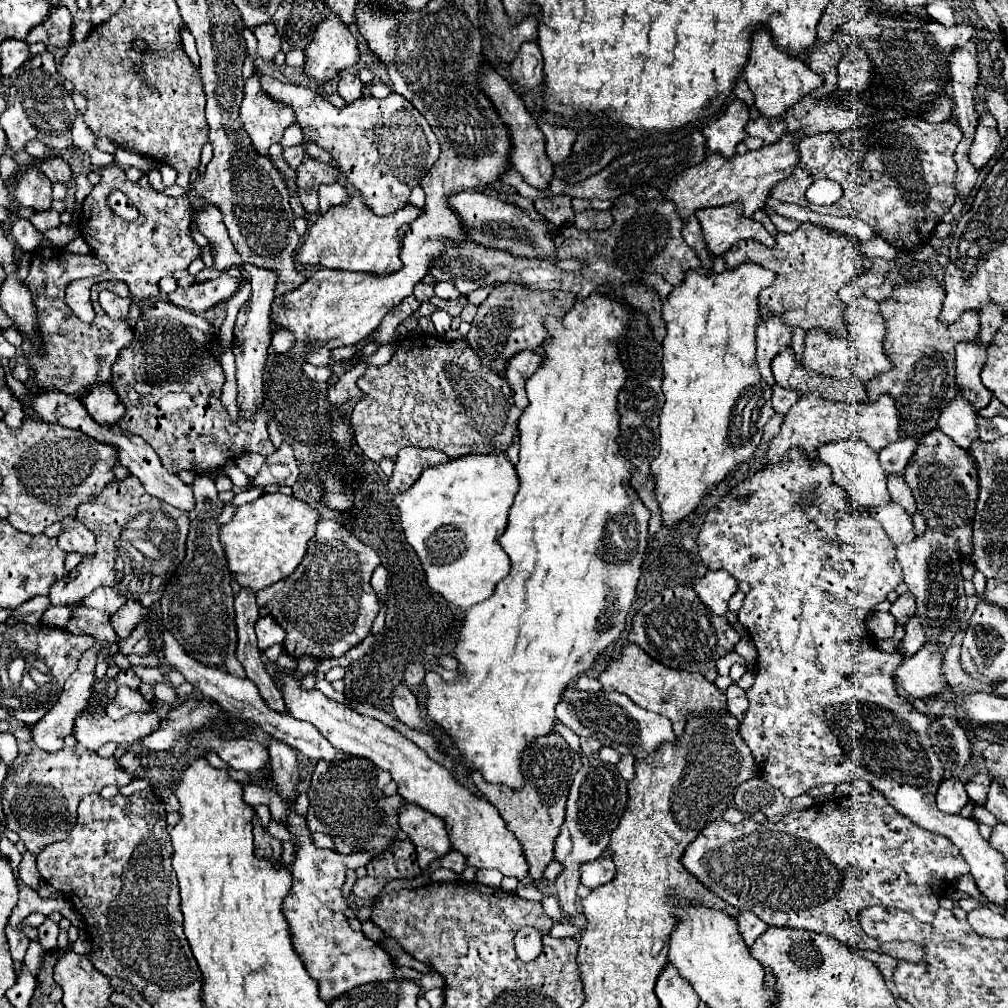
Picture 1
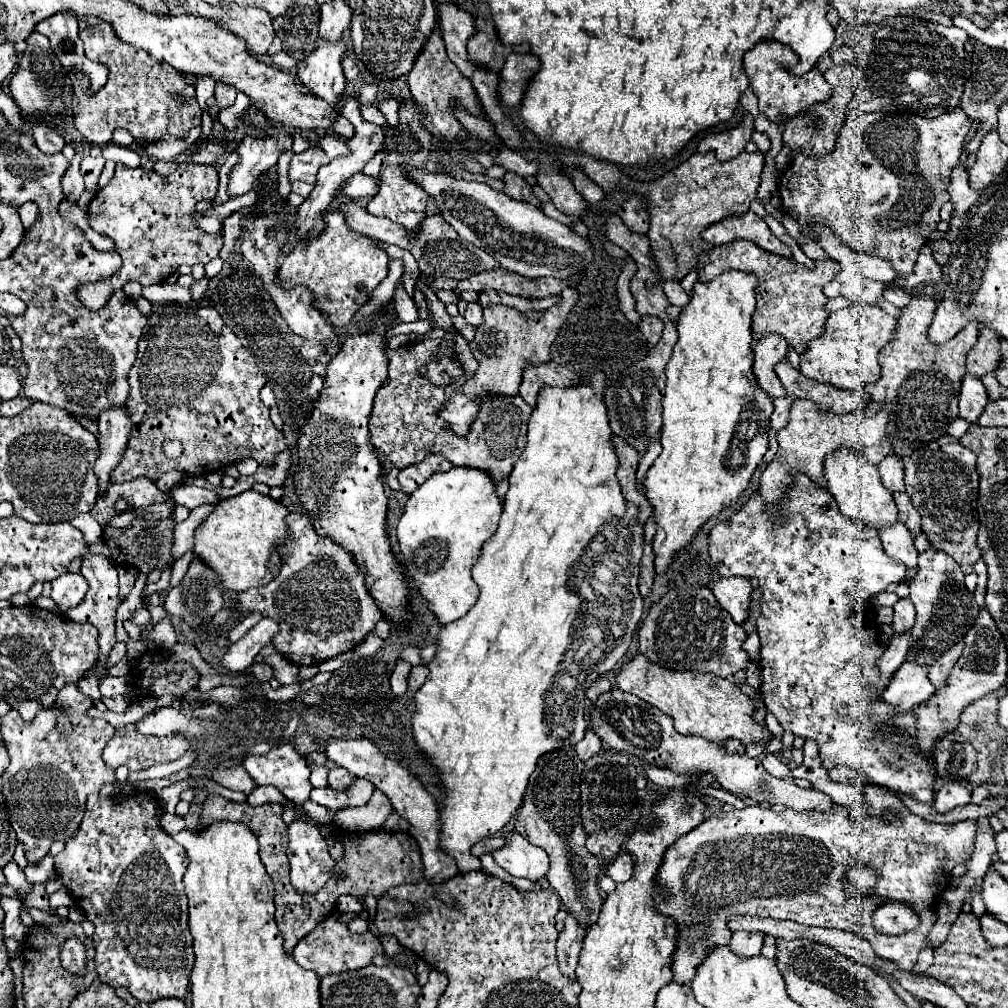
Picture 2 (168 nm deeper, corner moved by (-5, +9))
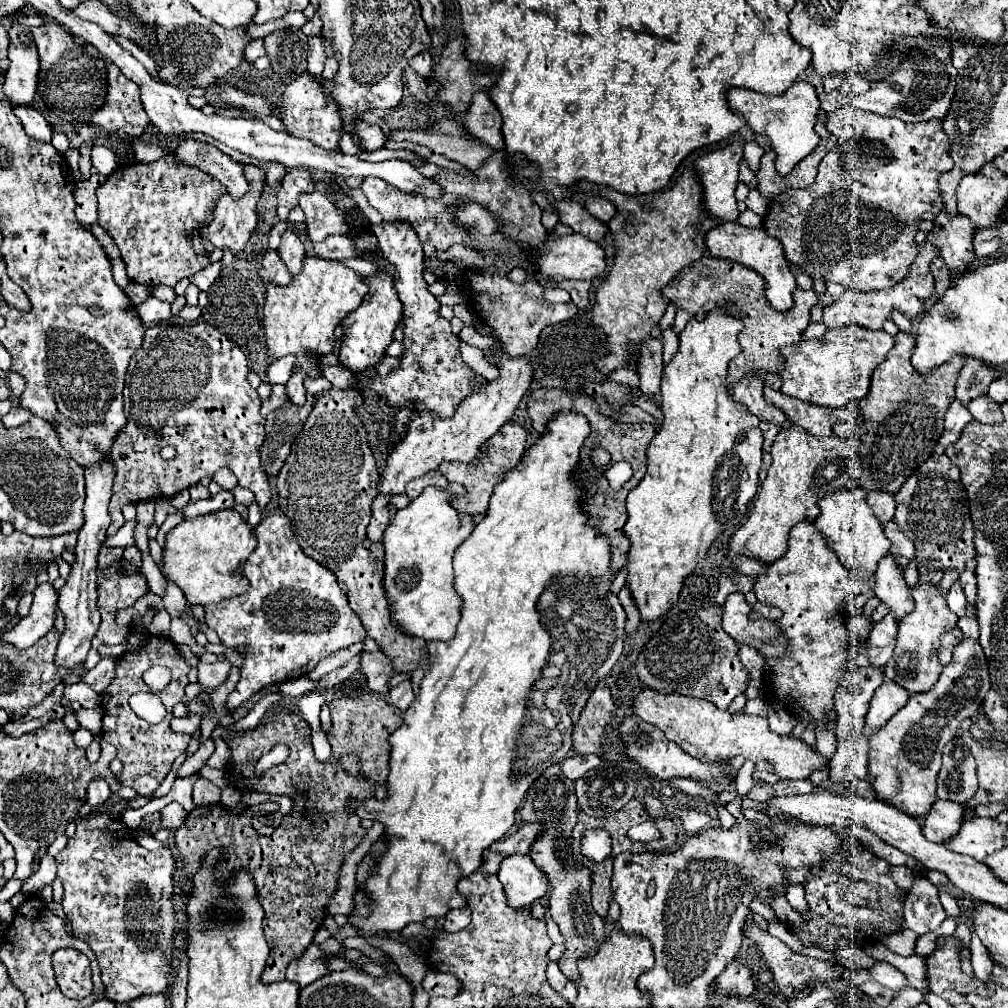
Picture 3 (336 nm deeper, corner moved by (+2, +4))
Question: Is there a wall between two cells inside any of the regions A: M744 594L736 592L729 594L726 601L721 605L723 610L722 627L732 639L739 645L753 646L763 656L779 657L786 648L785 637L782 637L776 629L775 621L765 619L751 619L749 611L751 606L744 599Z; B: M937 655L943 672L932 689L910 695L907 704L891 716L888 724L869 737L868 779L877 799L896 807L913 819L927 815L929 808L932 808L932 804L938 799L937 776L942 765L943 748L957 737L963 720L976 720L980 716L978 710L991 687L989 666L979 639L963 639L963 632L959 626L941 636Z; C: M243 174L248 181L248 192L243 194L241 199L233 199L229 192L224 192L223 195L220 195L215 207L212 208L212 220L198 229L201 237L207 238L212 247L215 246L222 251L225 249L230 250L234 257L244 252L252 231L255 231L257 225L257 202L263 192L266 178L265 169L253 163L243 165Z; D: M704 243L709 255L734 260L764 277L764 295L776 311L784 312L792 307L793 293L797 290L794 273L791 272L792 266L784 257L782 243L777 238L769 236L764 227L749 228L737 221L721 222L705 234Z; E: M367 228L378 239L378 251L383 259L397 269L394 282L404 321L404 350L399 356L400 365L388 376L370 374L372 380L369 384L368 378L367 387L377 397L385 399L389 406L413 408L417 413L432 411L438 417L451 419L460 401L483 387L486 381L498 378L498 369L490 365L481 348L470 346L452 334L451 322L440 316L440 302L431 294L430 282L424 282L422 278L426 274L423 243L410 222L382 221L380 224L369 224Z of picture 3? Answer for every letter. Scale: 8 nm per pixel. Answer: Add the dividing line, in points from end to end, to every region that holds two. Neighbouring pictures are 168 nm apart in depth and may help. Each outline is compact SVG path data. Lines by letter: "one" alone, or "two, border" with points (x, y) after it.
A: one
B: two, border (962, 638), (955, 646), (951, 659), (943, 667)
C: one
D: one
E: two, border (459, 339), (458, 348), (461, 359), (487, 380)

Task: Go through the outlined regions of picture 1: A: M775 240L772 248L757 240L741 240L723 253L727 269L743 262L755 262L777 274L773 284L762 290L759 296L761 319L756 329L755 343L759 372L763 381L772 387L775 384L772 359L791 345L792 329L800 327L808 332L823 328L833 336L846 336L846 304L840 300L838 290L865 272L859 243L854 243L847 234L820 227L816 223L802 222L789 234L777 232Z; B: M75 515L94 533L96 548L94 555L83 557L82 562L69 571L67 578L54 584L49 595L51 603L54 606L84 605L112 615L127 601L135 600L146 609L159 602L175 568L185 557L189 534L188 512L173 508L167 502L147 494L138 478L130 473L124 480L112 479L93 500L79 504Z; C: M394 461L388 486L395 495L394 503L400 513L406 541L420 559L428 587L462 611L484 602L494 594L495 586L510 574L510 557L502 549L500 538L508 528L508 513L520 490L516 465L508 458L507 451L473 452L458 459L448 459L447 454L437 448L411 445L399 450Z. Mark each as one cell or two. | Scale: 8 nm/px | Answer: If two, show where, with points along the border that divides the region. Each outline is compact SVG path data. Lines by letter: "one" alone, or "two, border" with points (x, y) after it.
A: two, border (761, 317), (767, 314), (777, 314), (791, 329)
B: two, border (127, 600), (112, 587), (101, 586), (94, 589), (81, 604)
C: two, border (448, 460), (430, 465), (417, 477), (410, 487), (402, 493), (395, 495)

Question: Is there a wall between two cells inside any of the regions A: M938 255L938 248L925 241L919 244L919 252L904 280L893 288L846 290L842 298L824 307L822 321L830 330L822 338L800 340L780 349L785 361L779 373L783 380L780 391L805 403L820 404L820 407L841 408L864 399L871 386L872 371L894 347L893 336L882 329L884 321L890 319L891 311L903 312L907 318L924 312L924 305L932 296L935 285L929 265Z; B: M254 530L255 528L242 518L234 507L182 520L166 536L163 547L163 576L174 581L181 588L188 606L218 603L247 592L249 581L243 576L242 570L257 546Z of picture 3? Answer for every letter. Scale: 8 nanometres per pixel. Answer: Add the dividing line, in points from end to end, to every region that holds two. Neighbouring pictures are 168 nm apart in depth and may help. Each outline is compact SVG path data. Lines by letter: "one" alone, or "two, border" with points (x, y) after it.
A: two, border (830, 328), (856, 324), (881, 329)
B: one

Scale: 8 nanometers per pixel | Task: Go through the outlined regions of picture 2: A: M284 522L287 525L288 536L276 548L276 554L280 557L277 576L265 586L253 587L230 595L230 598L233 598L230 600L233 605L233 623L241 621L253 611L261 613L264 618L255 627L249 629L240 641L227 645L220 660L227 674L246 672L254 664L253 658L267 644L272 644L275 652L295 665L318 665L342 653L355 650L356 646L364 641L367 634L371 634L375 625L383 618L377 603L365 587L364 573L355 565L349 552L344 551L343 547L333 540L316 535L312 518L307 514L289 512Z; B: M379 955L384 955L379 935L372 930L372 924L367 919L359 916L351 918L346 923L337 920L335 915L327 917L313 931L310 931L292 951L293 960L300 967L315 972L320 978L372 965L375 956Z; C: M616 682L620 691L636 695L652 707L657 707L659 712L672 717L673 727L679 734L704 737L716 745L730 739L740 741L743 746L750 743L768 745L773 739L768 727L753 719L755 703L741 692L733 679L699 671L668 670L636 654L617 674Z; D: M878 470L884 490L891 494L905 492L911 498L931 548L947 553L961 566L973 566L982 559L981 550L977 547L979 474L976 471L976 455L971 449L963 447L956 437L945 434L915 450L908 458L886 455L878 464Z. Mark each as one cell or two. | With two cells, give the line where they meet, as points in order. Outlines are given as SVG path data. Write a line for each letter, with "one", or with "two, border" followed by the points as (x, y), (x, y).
A: two, border (264, 618), (270, 618), (278, 627), (270, 638), (271, 643)
B: two, border (346, 922), (346, 925), (353, 932), (362, 933), (372, 930)
C: one
D: two, border (904, 458), (903, 481), (905, 491)

